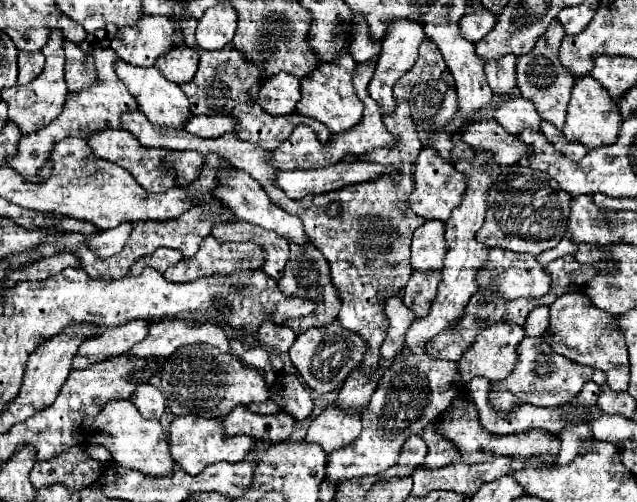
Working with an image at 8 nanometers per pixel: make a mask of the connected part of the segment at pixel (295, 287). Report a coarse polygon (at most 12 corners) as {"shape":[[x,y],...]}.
{"shape":[[289,241],[277,287],[285,297],[313,299],[307,317],[283,321],[299,335],[339,313],[329,263],[313,243]]}

